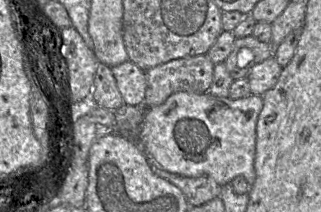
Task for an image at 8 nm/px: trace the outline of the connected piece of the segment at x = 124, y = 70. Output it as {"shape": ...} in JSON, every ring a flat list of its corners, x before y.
{"shape":[[127,60,111,67,123,101,131,106,143,106,146,95,146,73]]}

